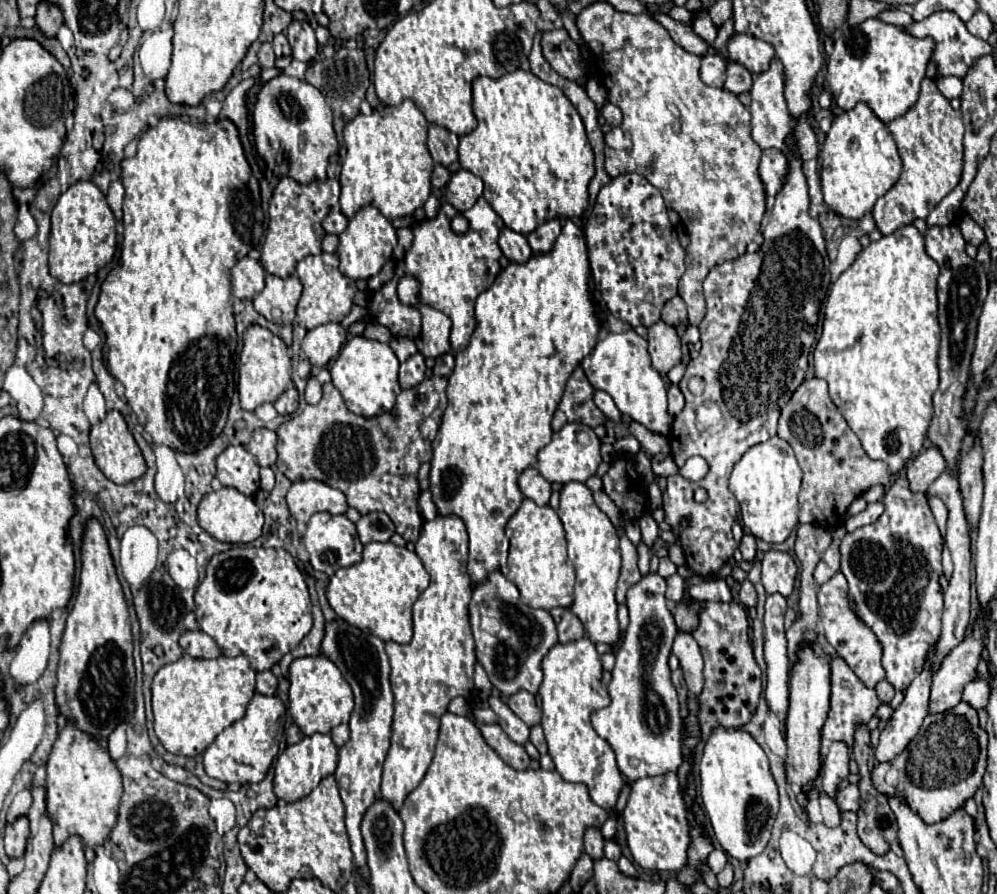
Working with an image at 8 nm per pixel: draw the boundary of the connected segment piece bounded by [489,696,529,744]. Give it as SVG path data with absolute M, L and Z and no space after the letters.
M491 696L489 698L489 706L493 708L493 712L499 716L499 726L503 728L503 732L517 744L525 744L529 740L529 726L517 718L507 704L503 704L499 698Z

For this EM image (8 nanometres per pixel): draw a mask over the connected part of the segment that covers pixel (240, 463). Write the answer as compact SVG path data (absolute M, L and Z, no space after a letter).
M229 446L217 458L217 478L223 486L237 488L245 496L259 490L259 464L245 446Z

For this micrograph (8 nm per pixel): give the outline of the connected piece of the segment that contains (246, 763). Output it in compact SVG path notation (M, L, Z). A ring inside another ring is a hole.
M255 694L247 706L247 714L225 728L213 744L203 754L203 766L207 776L217 778L221 782L241 782L241 784L257 784L265 778L267 770L273 764L273 758L279 750L279 738L285 728L285 706L277 696Z

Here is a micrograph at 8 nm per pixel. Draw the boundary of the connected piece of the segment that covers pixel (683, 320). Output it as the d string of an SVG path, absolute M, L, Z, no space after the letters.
M673 296L661 312L661 318L665 322L669 322L671 326L679 326L679 324L687 324L687 306L683 302L681 296Z

